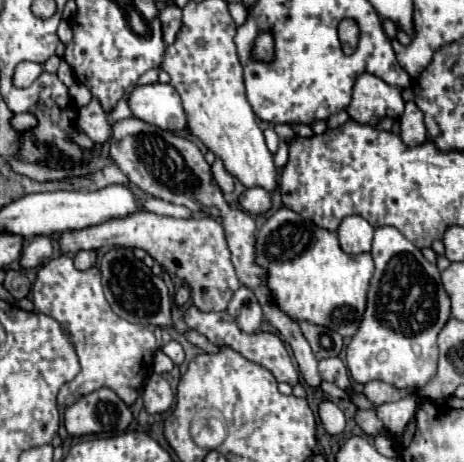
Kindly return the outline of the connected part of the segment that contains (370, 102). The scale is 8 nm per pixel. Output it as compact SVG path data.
M359 74L353 84L353 100L345 110L355 122L377 126L383 118L401 116L403 106L399 88L387 86L373 74Z

